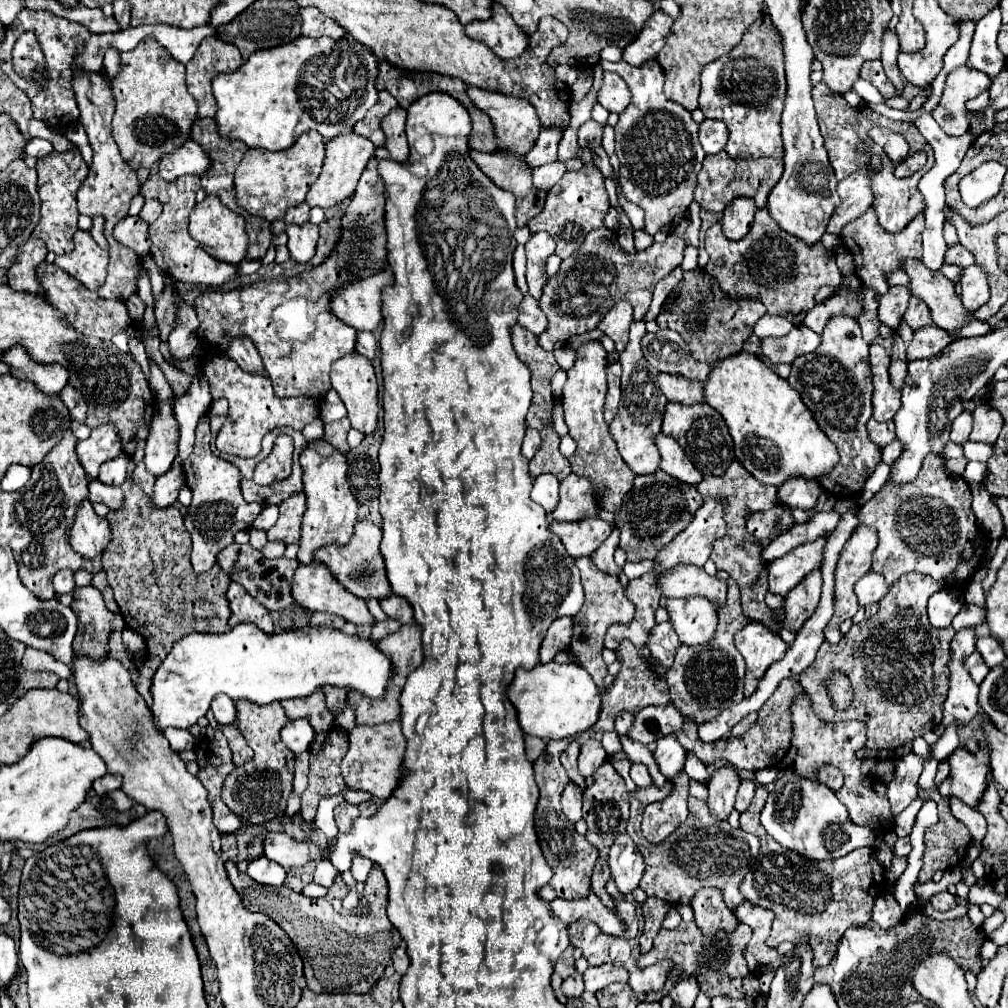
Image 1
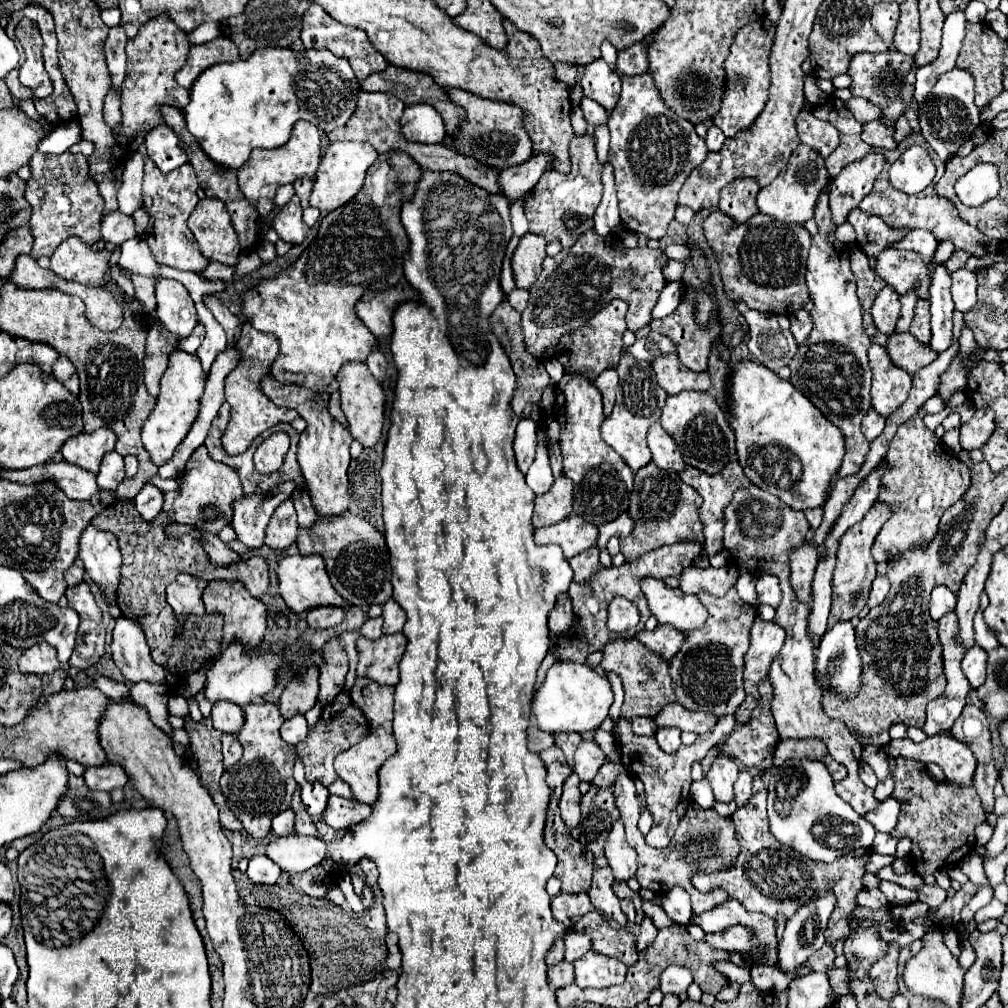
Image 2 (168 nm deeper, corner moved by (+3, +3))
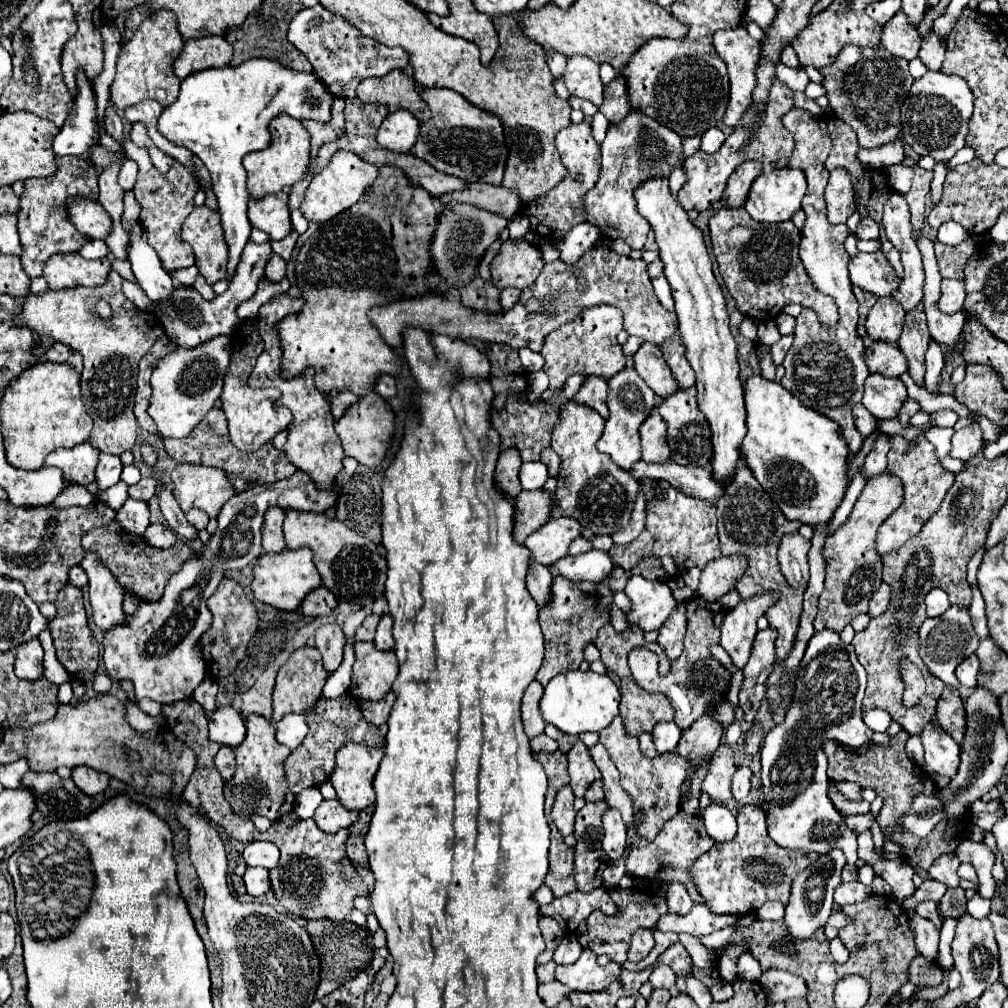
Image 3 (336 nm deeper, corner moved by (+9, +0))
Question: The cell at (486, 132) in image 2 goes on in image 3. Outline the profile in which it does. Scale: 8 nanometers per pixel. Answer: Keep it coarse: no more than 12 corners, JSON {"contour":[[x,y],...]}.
{"contour":[[423,89],[431,119],[409,153],[465,181],[501,185],[497,115]]}

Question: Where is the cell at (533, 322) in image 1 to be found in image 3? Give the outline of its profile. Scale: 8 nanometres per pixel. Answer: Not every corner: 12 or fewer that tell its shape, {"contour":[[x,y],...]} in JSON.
{"contour":[[519,289],[501,291],[501,307],[505,311],[517,303]]}

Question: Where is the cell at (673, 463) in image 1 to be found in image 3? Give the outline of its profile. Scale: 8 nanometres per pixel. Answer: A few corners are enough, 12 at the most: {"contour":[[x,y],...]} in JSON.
{"contour":[[657,407],[639,427],[645,463],[669,459],[667,423]]}

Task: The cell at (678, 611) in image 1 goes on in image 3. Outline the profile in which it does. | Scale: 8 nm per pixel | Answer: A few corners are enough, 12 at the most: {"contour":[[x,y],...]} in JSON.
{"contour":[[633,575],[627,621],[657,631],[677,601],[669,585]]}

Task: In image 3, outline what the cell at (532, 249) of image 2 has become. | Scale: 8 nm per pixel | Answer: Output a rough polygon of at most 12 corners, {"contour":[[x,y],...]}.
{"contour":[[507,241],[491,261],[497,289],[525,289],[545,261],[541,247]]}

